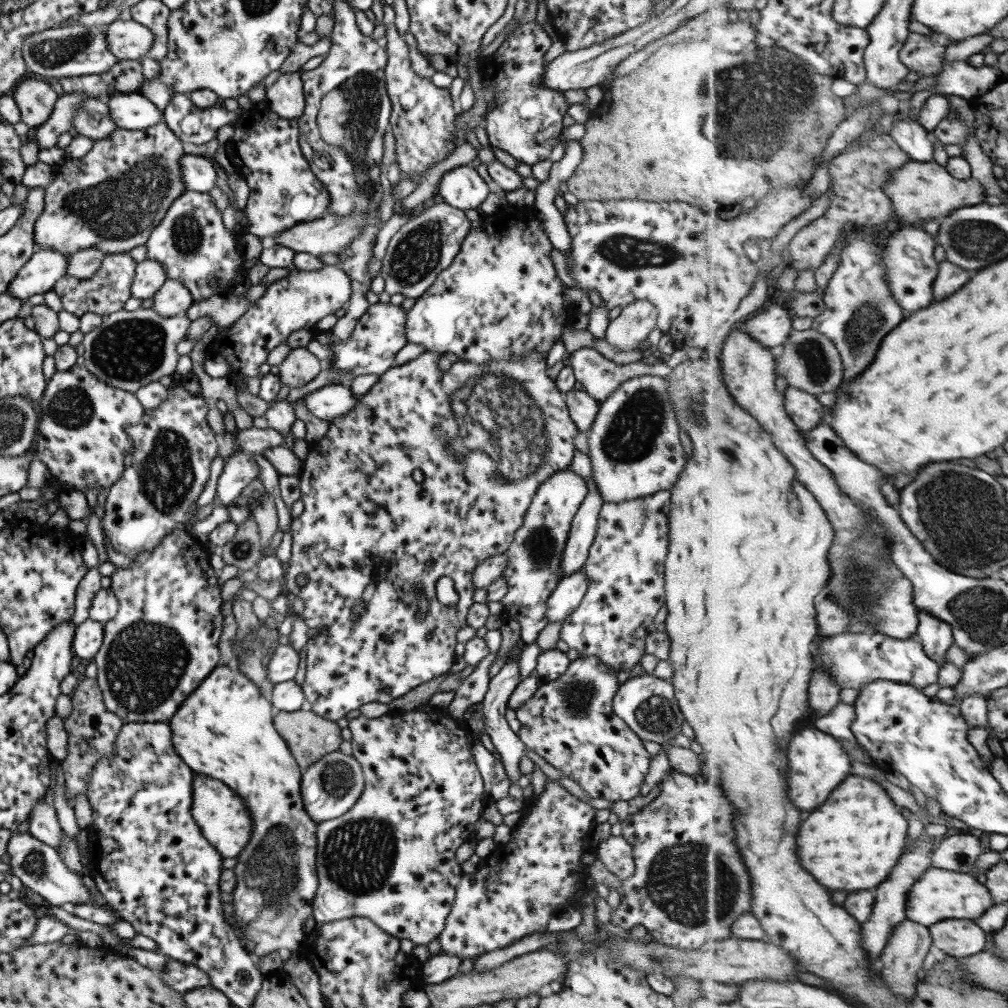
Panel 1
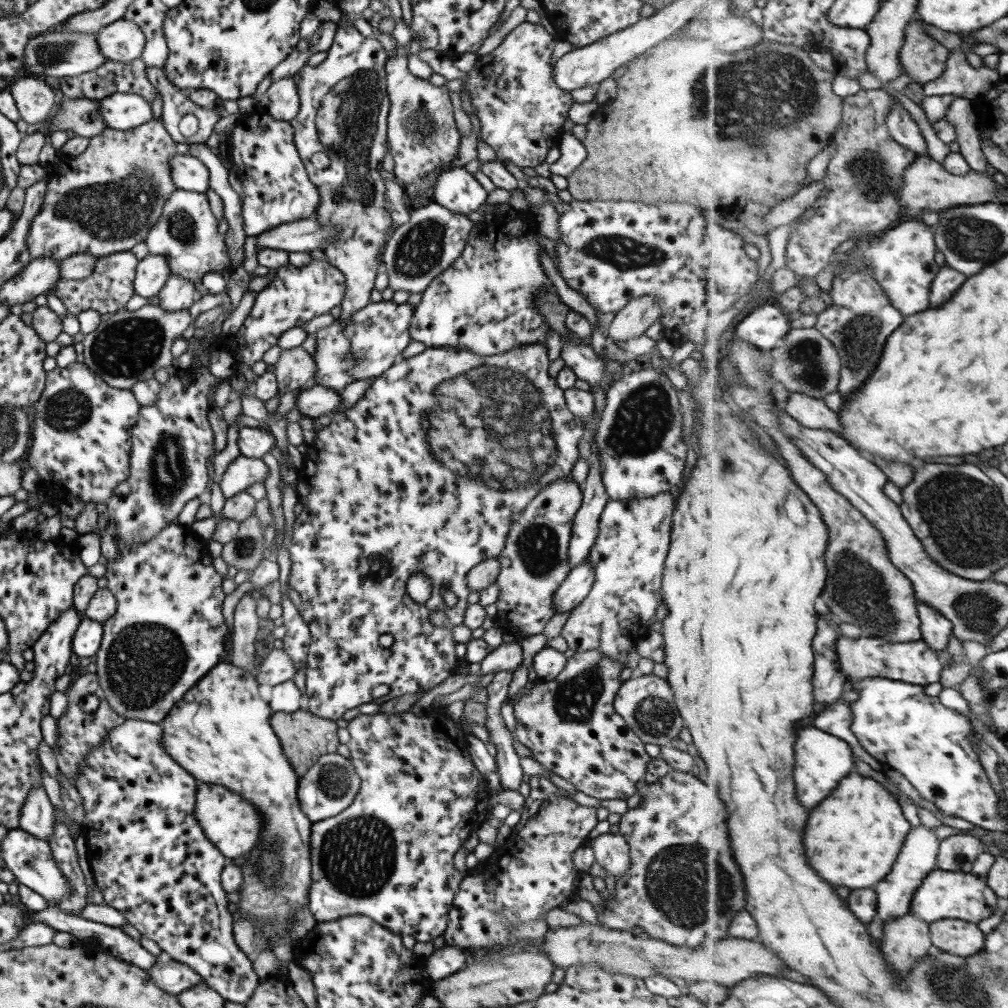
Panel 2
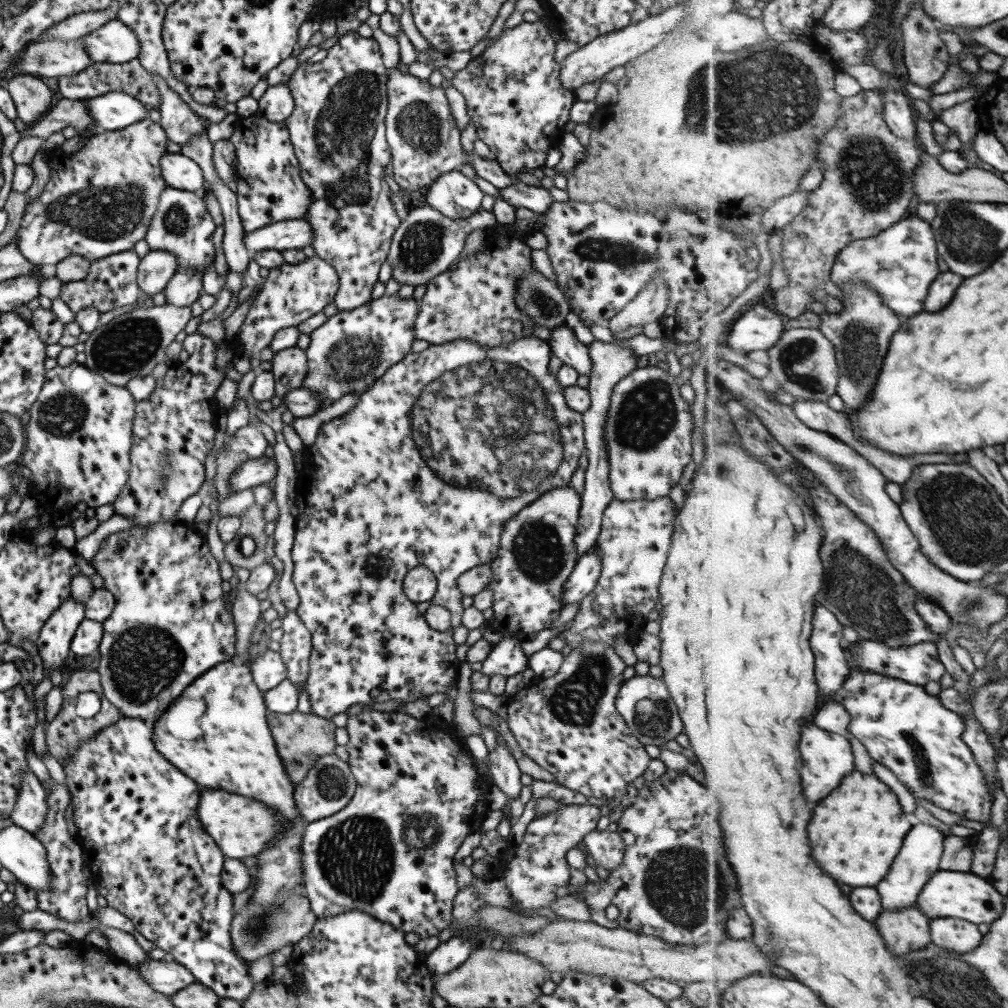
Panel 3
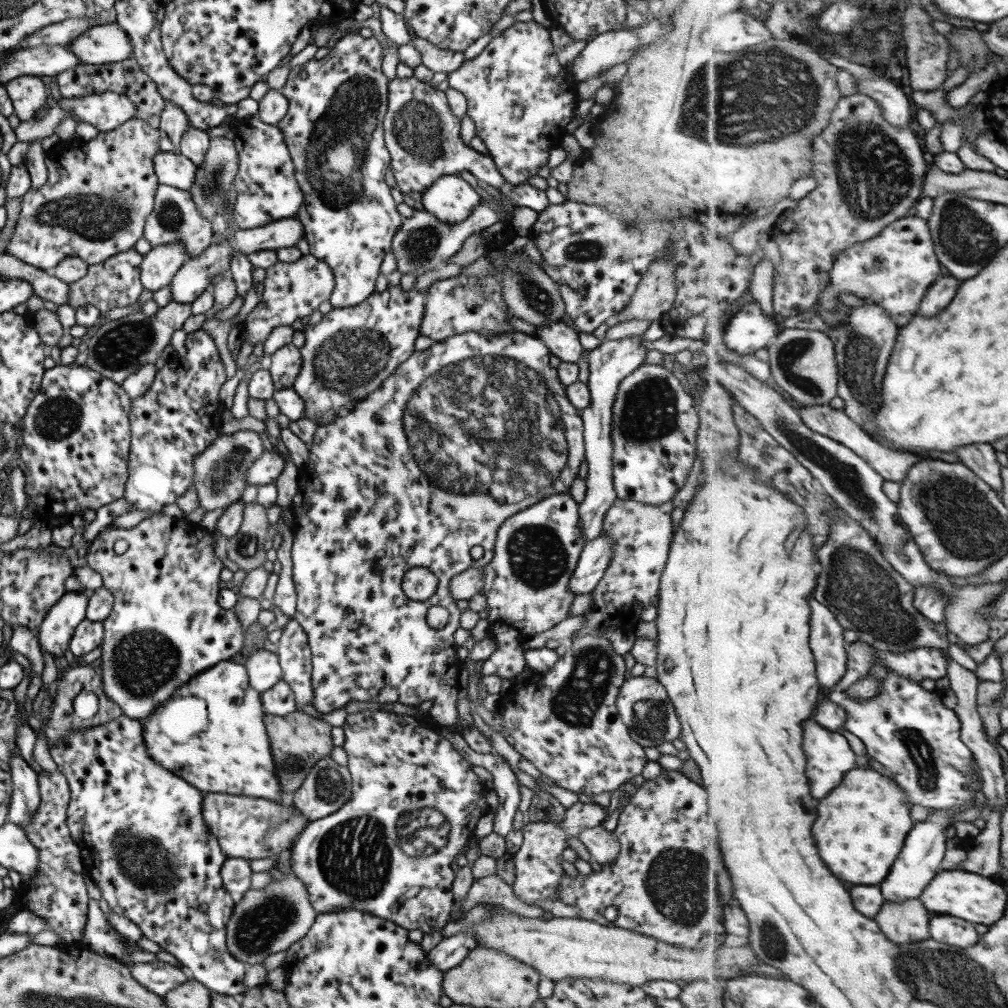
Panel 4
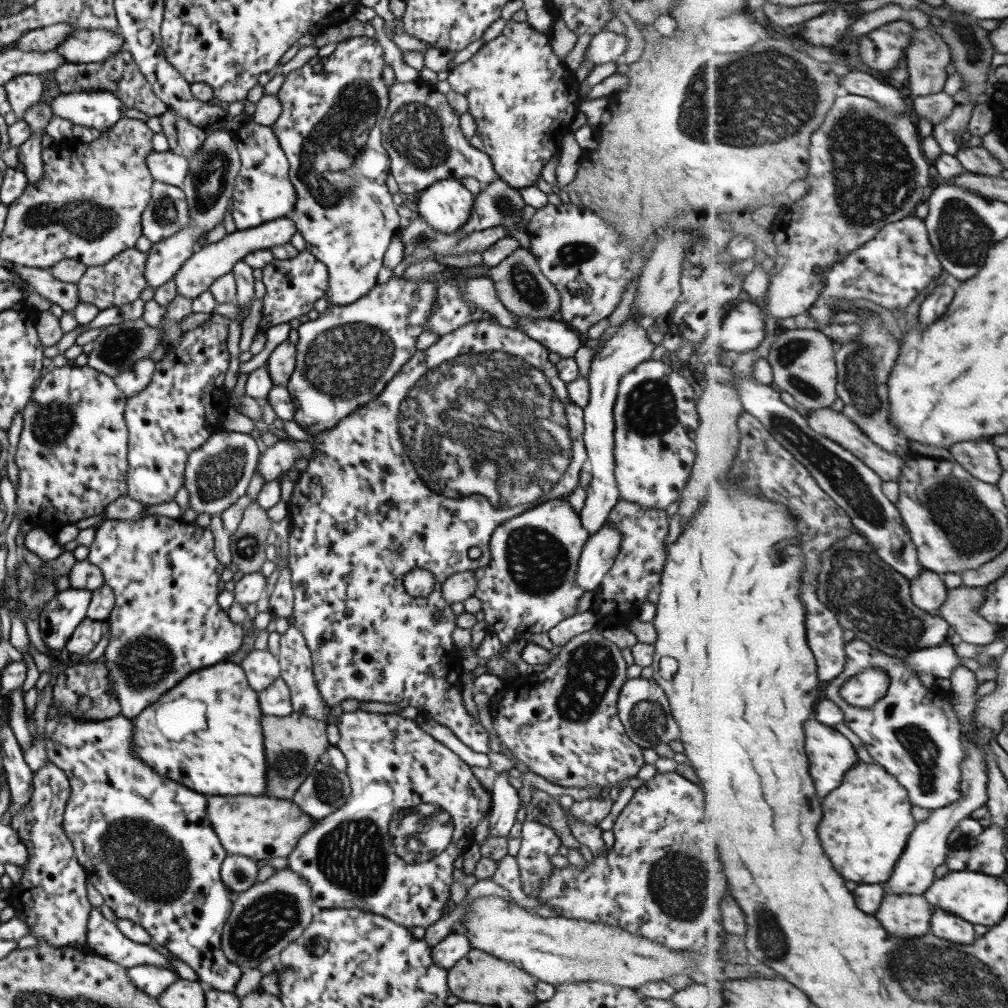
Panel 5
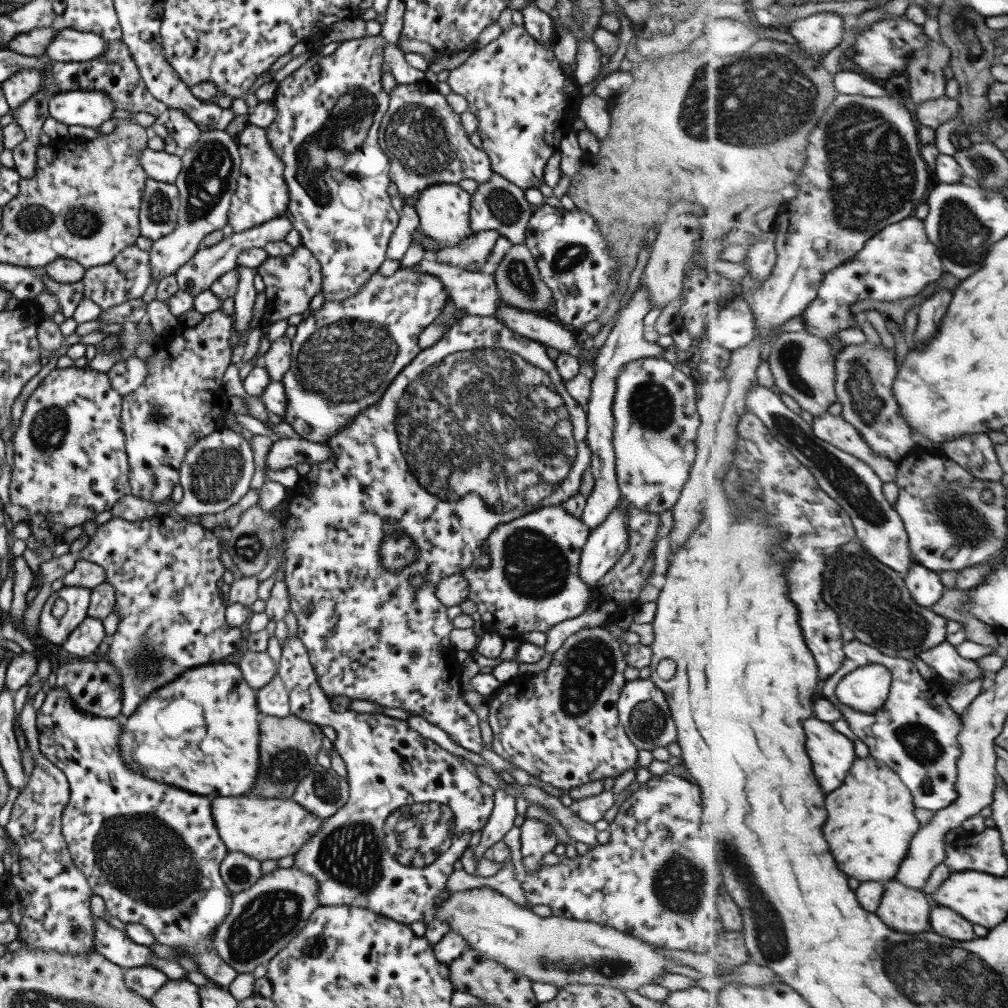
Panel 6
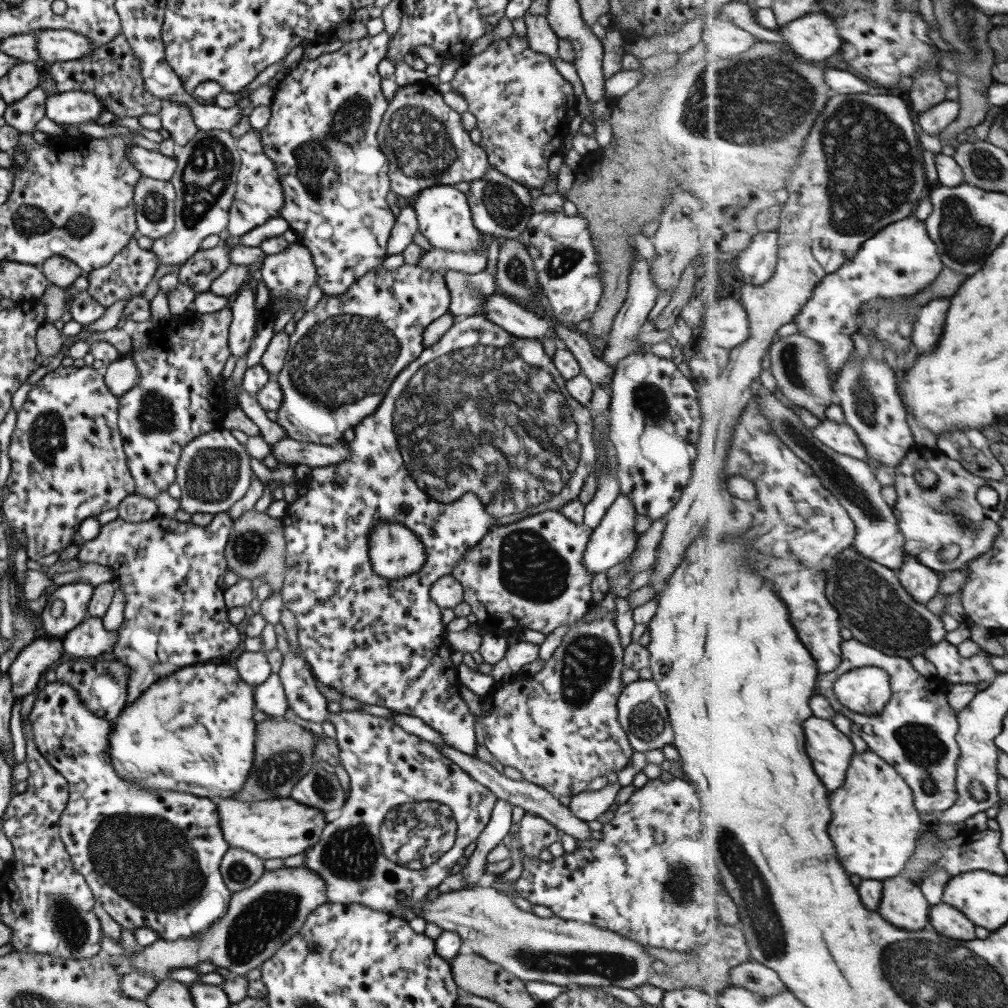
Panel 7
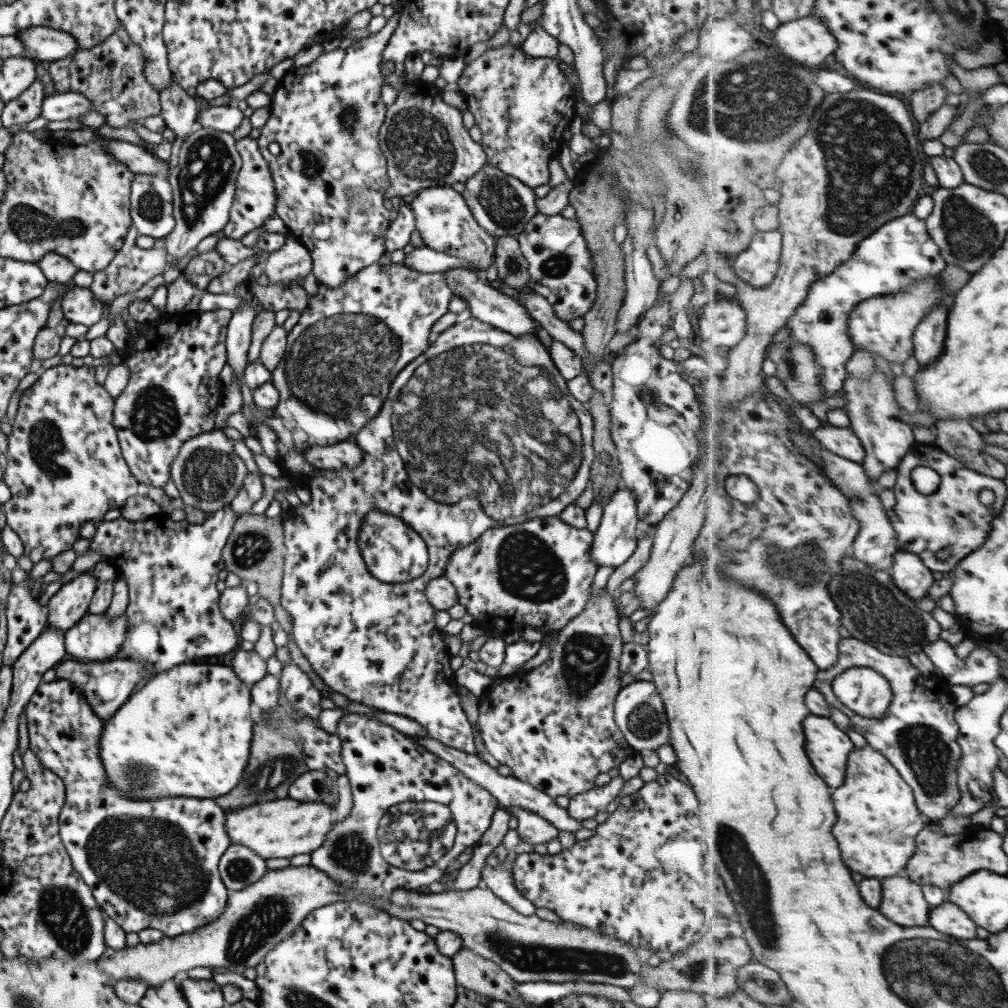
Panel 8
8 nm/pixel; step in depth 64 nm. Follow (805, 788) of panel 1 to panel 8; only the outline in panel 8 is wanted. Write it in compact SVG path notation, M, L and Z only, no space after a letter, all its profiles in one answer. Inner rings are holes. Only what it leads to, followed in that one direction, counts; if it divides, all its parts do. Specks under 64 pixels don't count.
M813 714L807 718L807 754L811 754L811 762L815 762L819 776L829 786L839 788L845 784L849 756L856 747L849 734L837 728L833 720Z

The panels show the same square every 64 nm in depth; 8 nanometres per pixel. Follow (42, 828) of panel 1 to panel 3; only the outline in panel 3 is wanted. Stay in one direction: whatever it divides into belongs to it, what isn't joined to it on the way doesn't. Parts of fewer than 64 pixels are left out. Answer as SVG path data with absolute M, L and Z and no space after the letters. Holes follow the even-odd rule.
M28 769L21 774L21 788L17 792L11 812L13 825L33 833L43 826L47 812L45 791L33 773Z

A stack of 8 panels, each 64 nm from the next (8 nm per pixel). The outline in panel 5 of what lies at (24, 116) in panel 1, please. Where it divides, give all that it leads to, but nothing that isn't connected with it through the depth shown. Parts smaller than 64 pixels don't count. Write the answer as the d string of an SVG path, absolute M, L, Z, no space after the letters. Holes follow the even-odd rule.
M19 74L2 85L7 97L9 106L17 119L37 104L43 92L42 77L37 74Z

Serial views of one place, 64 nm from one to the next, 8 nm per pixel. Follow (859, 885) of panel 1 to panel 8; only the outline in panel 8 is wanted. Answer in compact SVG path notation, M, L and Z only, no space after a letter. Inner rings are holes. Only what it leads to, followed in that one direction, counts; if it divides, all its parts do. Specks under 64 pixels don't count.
M867 744L853 749L850 756L847 782L835 790L835 810L839 810L835 838L839 842L839 848L843 850L843 860L847 862L847 866L851 866L853 872L859 872L863 876L877 876L883 879L897 876L914 857L917 838L928 821L918 809L912 786L897 772L895 765L885 758L885 754Z

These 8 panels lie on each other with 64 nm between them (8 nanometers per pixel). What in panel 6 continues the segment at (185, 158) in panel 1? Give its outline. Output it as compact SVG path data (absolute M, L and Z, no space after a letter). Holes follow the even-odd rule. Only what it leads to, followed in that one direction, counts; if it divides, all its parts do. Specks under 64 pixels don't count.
M145 148L139 152L139 165L150 180L174 184L181 170L181 157Z

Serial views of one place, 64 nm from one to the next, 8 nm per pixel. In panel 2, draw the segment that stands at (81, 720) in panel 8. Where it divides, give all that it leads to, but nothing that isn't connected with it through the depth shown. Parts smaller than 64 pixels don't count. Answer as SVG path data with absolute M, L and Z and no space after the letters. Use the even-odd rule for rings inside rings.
M123 719L123 722L115 725L115 728L111 728L107 732L107 738L101 742L101 746L91 748L91 752L79 764L77 776L73 778L72 784L81 797L84 809L84 821L81 829L87 849L87 863L89 863L95 886L103 895L102 905L119 912L127 920L127 924L139 931L141 937L153 941L160 948L163 957L191 967L199 975L202 982L210 989L215 990L224 1001L243 1006L248 1003L249 998L254 994L253 990L257 988L260 979L251 969L252 959L237 947L232 936L232 907L225 899L226 893L220 885L220 871L223 870L228 860L205 838L203 830L193 816L197 780L193 778L193 775L187 773L183 767L179 766L179 763L171 758L171 755L167 754L167 751L163 749L161 736L163 736L163 731L161 731L159 723Z

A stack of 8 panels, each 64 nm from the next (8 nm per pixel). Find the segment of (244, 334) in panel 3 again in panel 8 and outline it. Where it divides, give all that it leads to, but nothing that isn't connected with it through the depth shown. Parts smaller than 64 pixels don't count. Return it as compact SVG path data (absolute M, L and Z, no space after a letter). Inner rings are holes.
M291 235L285 237L279 250L264 255L264 260L263 274L267 276L268 284L281 282L301 286L312 268L309 251Z

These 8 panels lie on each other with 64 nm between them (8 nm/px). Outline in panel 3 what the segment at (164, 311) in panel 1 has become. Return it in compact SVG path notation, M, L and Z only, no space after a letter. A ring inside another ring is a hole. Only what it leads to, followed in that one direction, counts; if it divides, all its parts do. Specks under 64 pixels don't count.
M207 268L203 270L176 270L165 288L165 304L169 306L189 307L202 291L201 278Z

